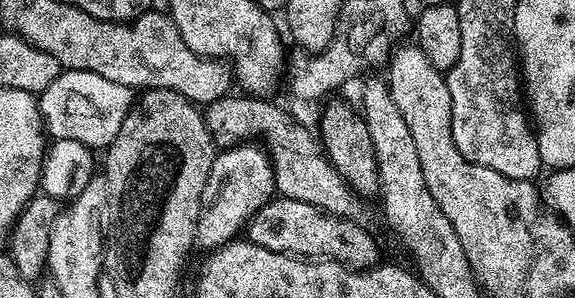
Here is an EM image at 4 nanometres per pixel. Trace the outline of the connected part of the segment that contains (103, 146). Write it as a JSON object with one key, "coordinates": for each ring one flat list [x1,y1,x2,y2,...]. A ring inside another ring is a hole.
{"coordinates":[[64,69,38,95,40,118,49,138,74,140,86,144,93,151,107,150,108,145,118,135,122,119,131,111,134,104,134,90,128,85,102,79,94,71]]}

